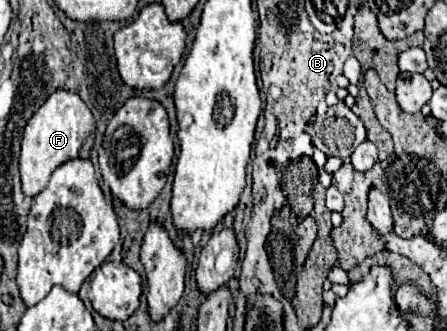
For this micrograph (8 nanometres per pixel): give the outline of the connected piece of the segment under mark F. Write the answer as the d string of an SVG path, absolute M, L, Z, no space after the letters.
M58 89L46 103L32 115L22 135L22 155L20 155L20 173L22 173L22 191L28 197L36 197L48 185L50 175L56 167L70 159L88 159L94 145L96 121L86 103L72 91Z

